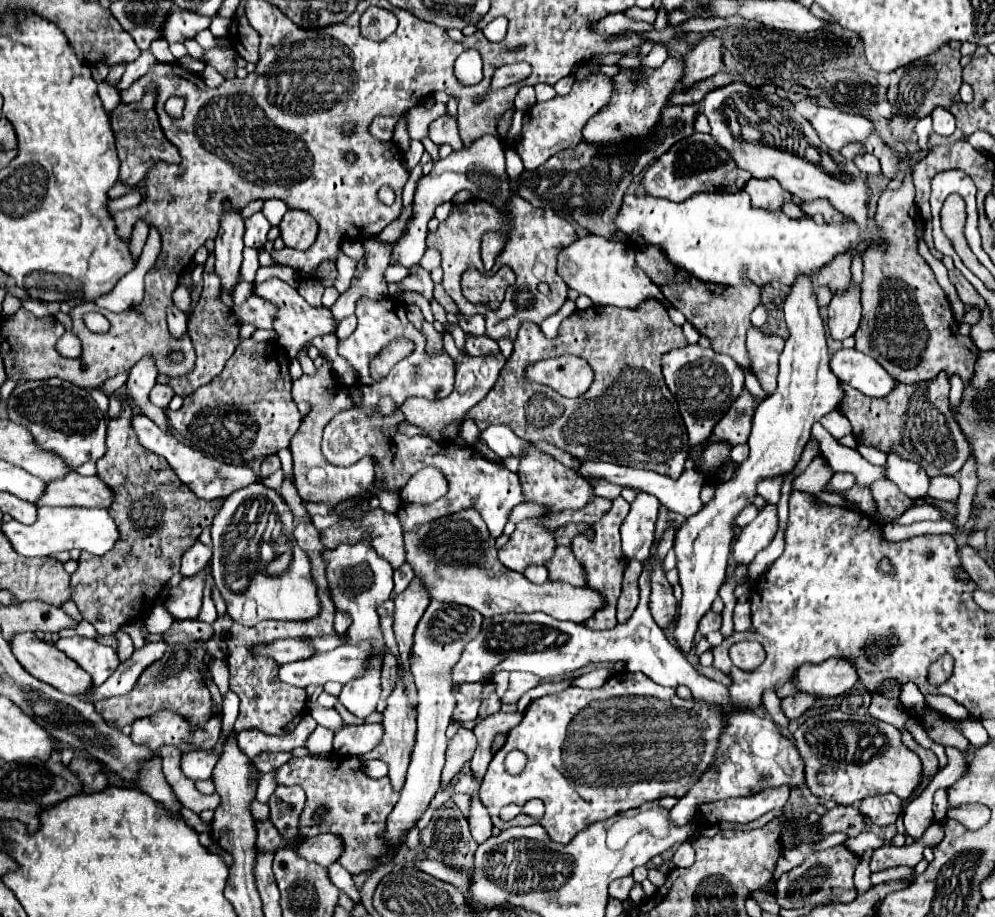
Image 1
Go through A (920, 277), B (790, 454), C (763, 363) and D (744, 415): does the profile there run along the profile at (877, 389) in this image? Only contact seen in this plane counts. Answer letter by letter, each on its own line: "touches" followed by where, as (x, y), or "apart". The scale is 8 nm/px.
A: touches (877, 361)
B: touches (831, 370)
C: apart
D: apart

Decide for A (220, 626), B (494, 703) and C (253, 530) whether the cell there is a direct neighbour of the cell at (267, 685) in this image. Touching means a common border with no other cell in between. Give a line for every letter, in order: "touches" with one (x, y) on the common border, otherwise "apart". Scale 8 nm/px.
A: touches (228, 630)
B: apart
C: touches (313, 583)

